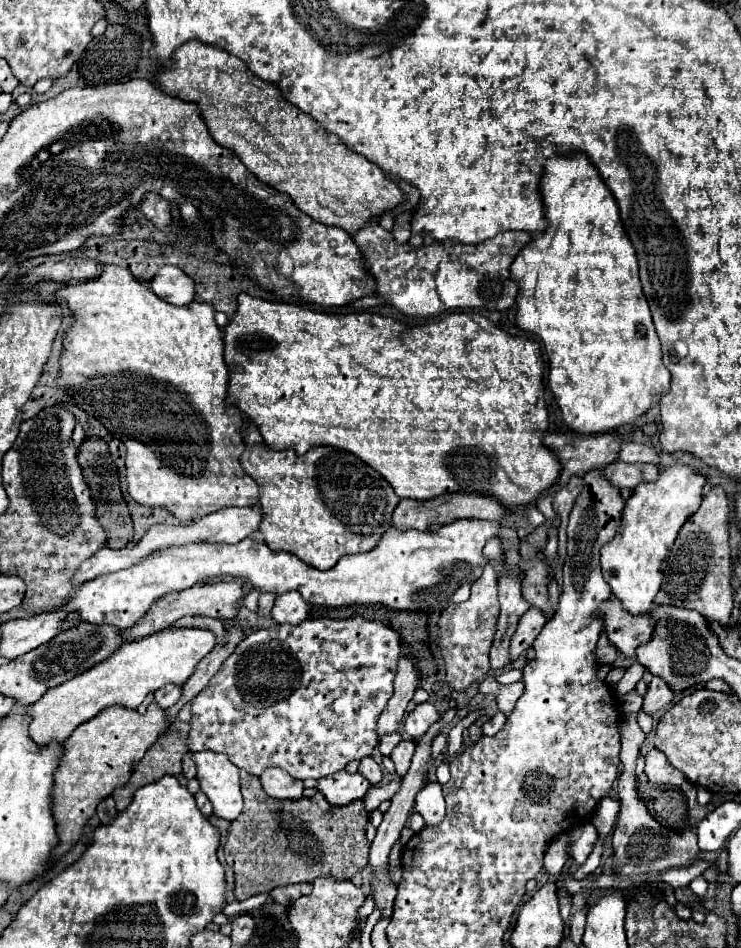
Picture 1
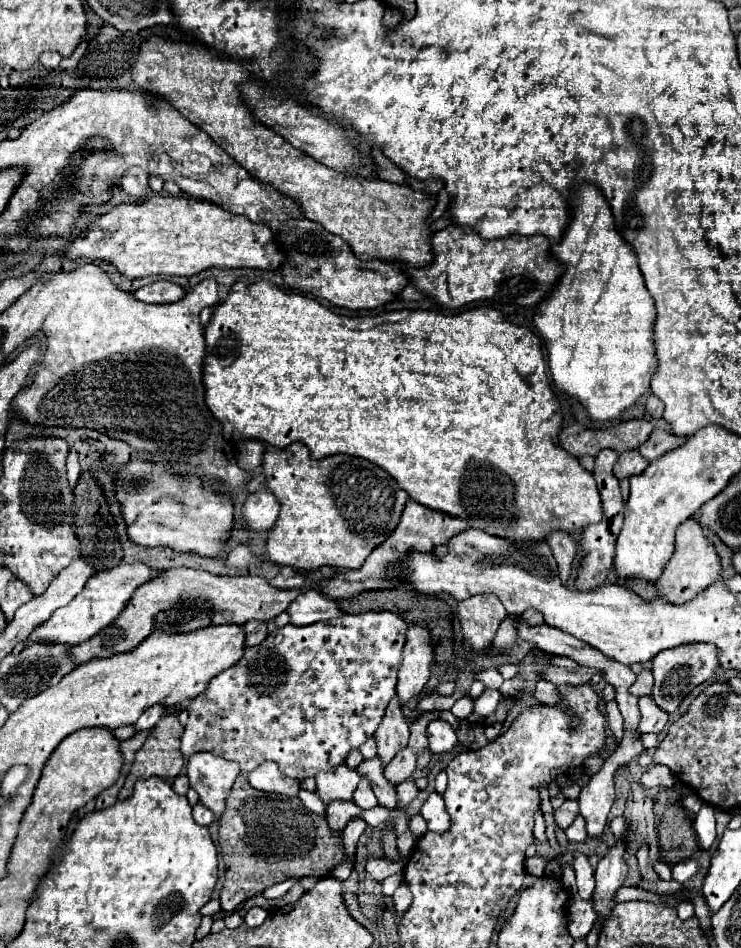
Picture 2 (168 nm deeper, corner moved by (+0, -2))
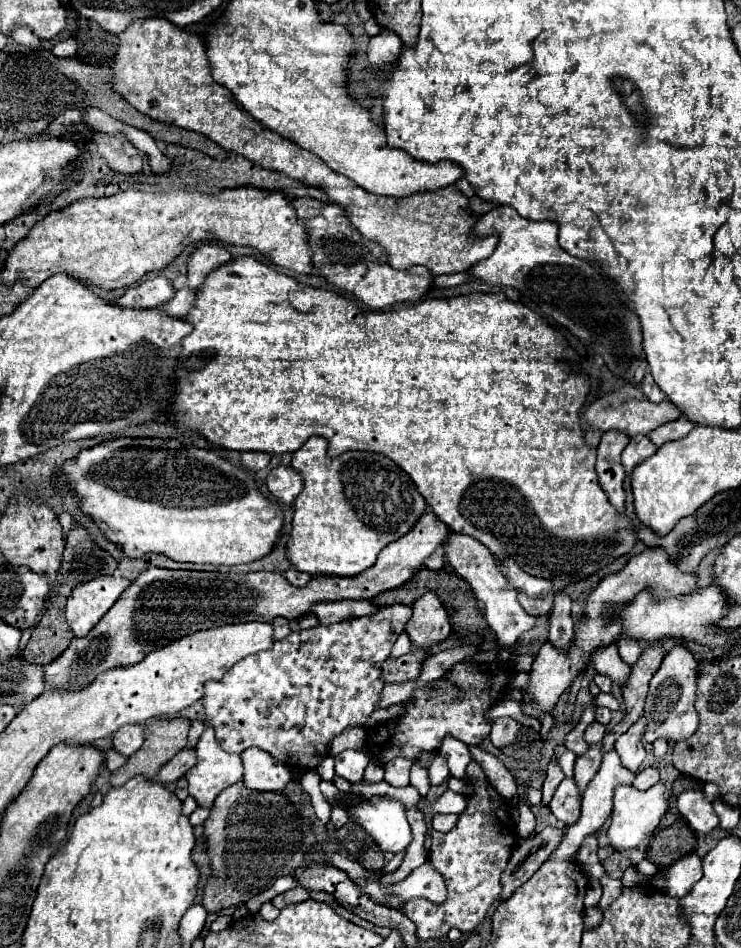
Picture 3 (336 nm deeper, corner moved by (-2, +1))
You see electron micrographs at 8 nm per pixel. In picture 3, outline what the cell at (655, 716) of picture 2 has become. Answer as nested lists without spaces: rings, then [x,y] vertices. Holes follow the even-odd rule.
[[[641,715],[631,727],[627,733],[623,733],[617,743],[615,743],[615,751],[619,753],[621,757],[621,763],[629,769],[629,771],[637,771],[639,765],[643,763],[645,759],[645,747],[641,743],[643,739],[643,733],[647,729],[647,721],[645,721],[645,715]]]

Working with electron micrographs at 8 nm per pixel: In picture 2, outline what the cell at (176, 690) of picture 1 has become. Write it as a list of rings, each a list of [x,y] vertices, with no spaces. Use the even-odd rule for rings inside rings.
[[[155,706],[155,708],[147,708],[147,712],[143,712],[143,716],[139,716],[139,720],[135,722],[135,730],[143,732],[143,730],[151,730],[159,718],[163,716],[163,708]]]

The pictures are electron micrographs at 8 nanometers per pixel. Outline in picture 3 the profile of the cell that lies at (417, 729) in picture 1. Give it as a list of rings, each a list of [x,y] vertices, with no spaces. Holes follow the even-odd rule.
[[[445,737],[445,741],[441,741],[441,749],[437,749],[437,753],[447,759],[449,773],[453,777],[457,777],[457,779],[465,777],[465,767],[471,761],[471,753],[463,741],[457,741],[455,737]]]

